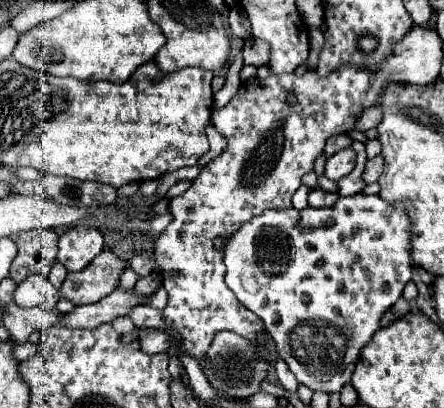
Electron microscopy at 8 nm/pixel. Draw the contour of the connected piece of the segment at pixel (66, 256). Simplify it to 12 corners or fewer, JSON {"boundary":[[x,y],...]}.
{"boundary":[[76,225],[60,235],[58,261],[84,269],[104,249],[96,227]]}

